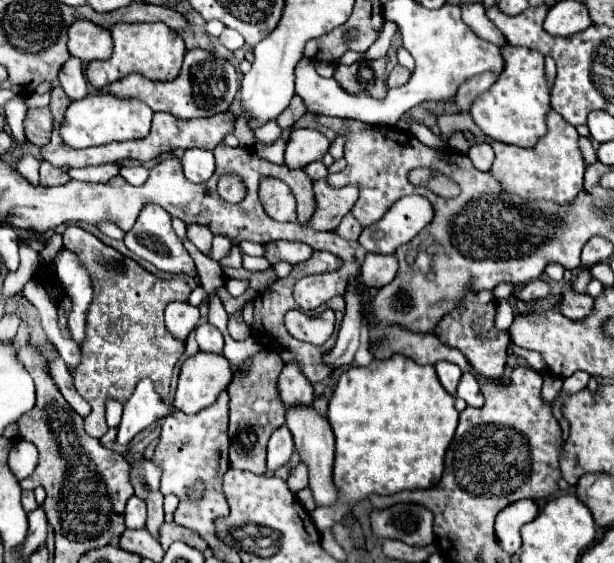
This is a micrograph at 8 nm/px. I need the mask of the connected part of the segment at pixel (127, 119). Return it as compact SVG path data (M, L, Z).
M109 92L87 94L85 98L73 102L65 112L65 120L61 126L61 136L67 146L73 148L89 148L89 146L103 146L111 142L125 142L145 138L151 130L153 110L137 100L137 98L117 98Z

